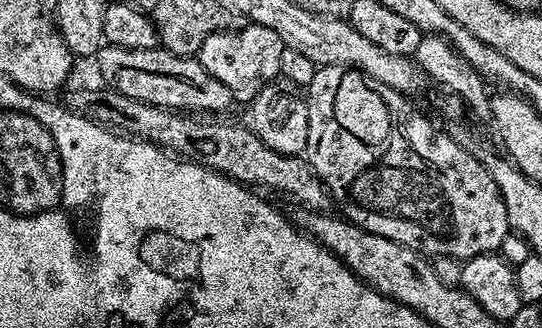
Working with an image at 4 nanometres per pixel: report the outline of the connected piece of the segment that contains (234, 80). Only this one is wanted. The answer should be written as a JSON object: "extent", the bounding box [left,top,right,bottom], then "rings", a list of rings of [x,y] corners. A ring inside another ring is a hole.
{"extent":[195,23,286,102],"rings":[[[246,23],[244,27],[211,34],[209,41],[203,44],[195,57],[207,70],[207,74],[219,78],[219,82],[231,90],[237,102],[252,100],[260,88],[280,77],[279,54],[283,54],[286,48],[273,30],[251,23]]]}

